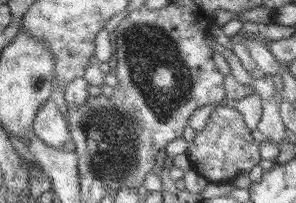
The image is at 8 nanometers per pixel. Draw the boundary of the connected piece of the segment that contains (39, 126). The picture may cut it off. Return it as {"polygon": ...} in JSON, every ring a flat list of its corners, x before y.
{"polygon":[[50,99,35,112,30,131,35,138,53,148,61,148,70,140,67,122]]}

